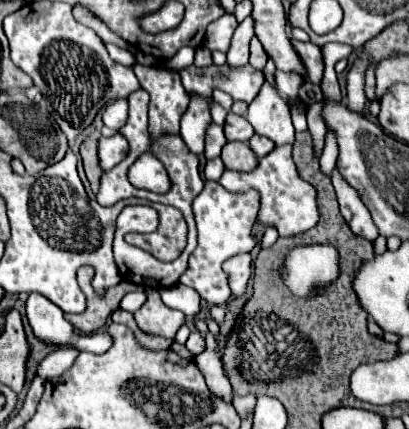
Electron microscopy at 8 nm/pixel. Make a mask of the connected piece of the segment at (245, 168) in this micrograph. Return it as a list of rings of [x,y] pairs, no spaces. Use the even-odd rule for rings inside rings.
[[[227,142],[221,152],[221,158],[225,162],[225,168],[239,170],[239,172],[249,172],[257,168],[259,162],[249,142]]]

